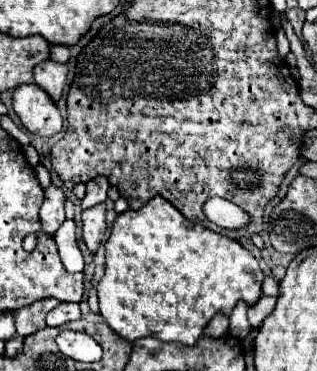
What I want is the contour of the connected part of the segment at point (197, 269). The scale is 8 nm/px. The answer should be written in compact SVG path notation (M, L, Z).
M153 197L139 211L129 209L121 213L113 223L113 231L105 243L105 249L107 269L97 287L99 313L109 323L109 327L127 341L137 341L151 335L167 343L183 343L191 347L197 343L213 315L223 313L229 317L237 301L255 305L261 297L261 283L265 275L257 259L237 241L213 233L203 225L191 225L163 197Z

